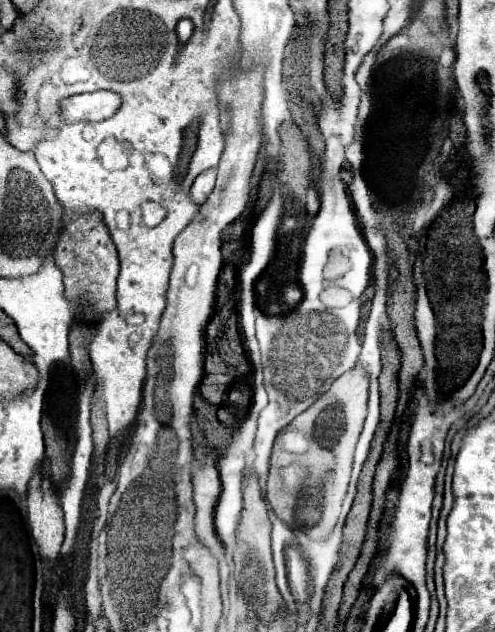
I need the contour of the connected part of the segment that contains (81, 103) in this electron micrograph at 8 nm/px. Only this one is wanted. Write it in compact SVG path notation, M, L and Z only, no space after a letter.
M96 90L90 94L76 94L62 102L62 112L68 122L76 120L104 120L110 118L118 108L122 100L112 90Z

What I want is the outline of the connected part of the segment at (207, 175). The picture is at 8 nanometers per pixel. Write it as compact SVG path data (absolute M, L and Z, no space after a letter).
M210 168L210 170L204 170L202 174L198 174L198 178L194 180L192 184L192 200L196 204L202 204L206 200L206 196L210 194L210 190L214 188L214 182L216 182L216 168Z

